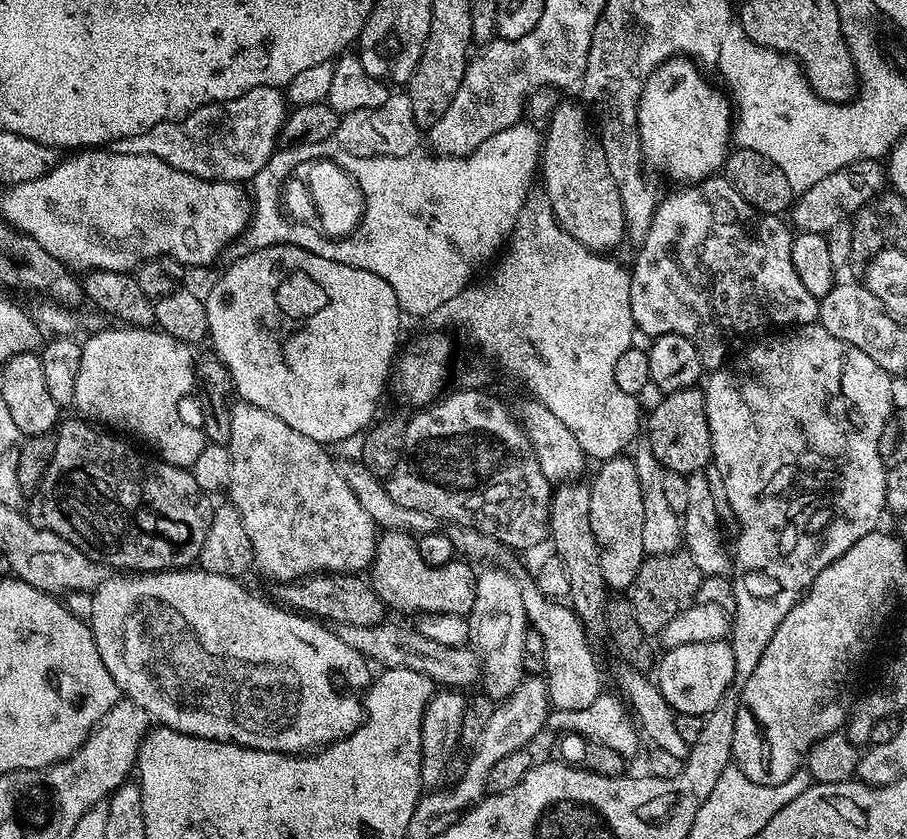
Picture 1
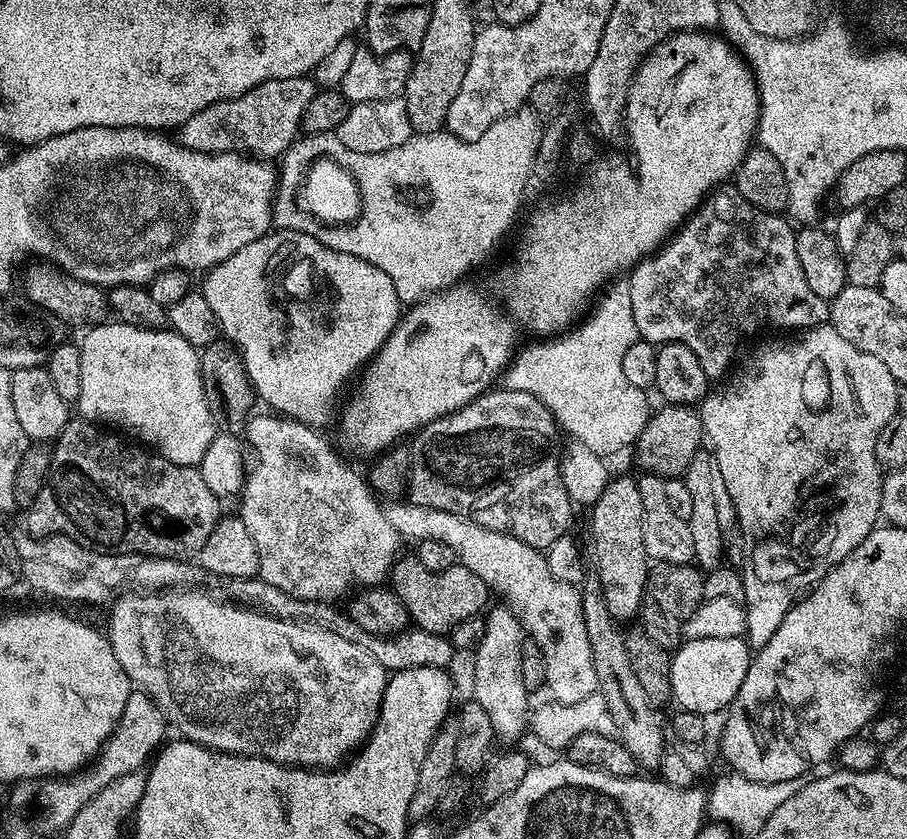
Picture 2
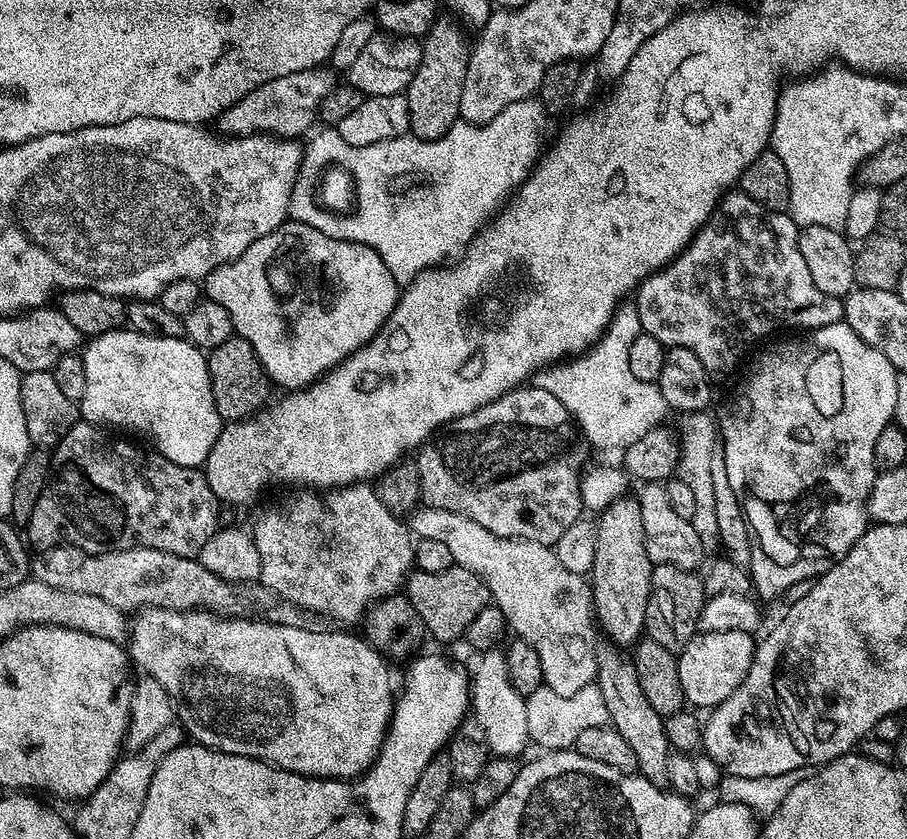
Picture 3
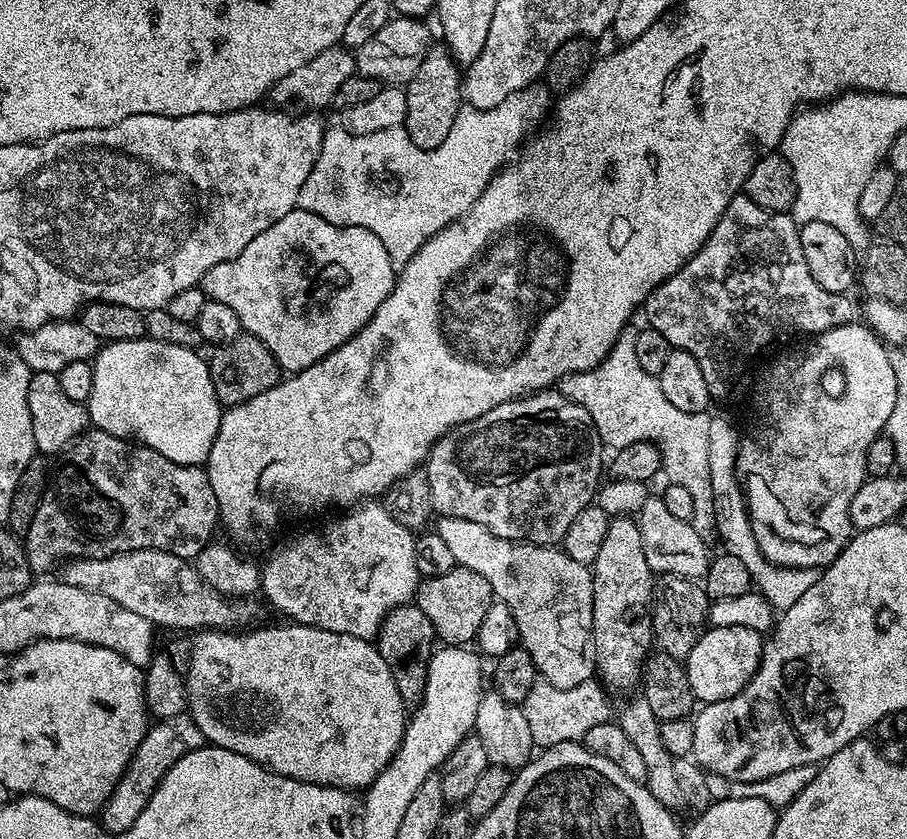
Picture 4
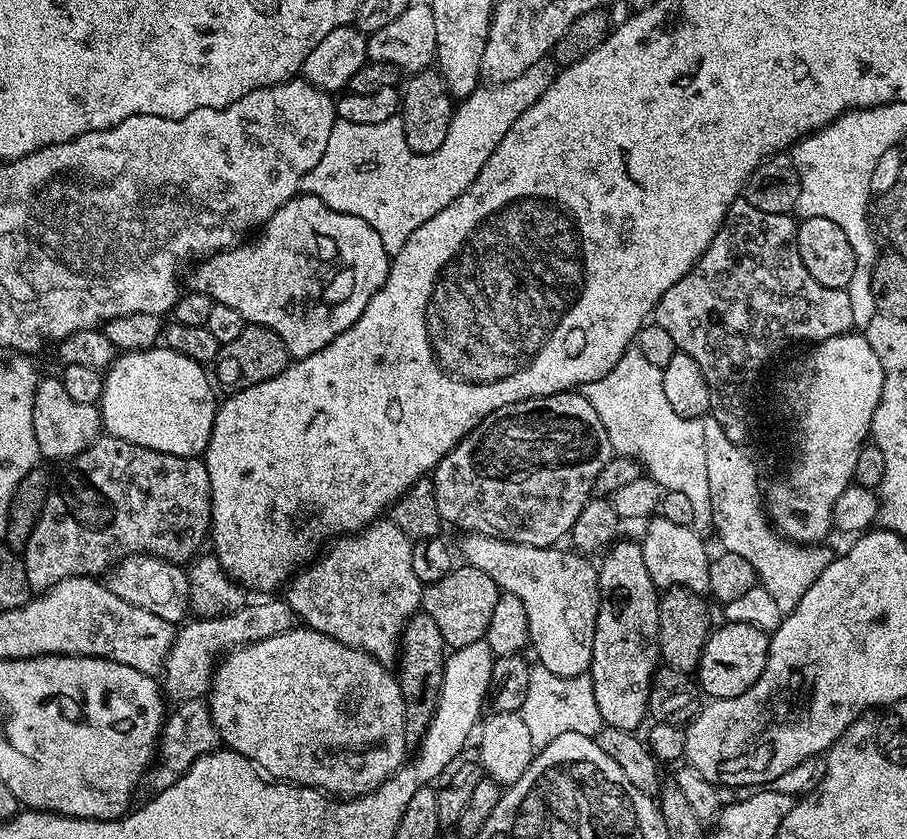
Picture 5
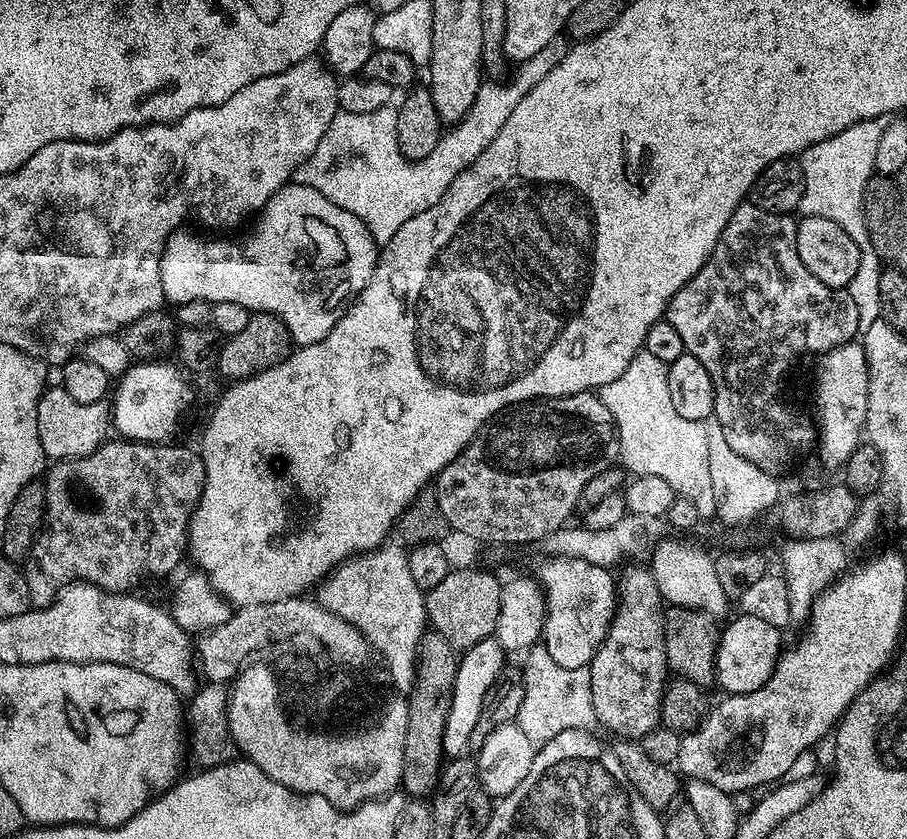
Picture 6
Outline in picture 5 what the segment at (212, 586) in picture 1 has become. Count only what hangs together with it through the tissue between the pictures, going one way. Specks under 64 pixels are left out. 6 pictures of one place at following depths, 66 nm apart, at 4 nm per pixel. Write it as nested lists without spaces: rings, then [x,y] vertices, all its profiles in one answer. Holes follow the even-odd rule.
[[[299,626],[289,630],[281,630],[276,636],[259,640],[253,644],[245,644],[225,655],[217,663],[212,674],[212,687],[208,689],[208,709],[212,715],[214,726],[218,730],[223,747],[230,752],[237,752],[245,756],[251,764],[256,765],[261,773],[267,774],[271,779],[285,784],[299,784],[302,788],[316,788],[333,798],[351,798],[365,796],[374,791],[382,782],[386,782],[400,765],[405,763],[410,752],[410,745],[406,742],[404,733],[404,703],[400,681],[392,676],[387,667],[379,664],[370,654],[361,648],[351,648],[349,644],[338,642],[326,634],[316,632],[307,626]]]

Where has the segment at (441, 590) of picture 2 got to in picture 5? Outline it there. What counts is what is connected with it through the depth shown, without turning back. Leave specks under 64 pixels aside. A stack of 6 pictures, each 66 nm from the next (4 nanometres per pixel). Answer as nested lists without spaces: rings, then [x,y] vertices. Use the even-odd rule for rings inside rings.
[[[471,566],[463,567],[453,567],[446,578],[438,578],[438,582],[427,585],[422,592],[422,611],[434,618],[438,630],[442,630],[445,645],[452,650],[465,648],[487,637],[490,618],[502,591],[490,574],[482,574],[482,570]]]

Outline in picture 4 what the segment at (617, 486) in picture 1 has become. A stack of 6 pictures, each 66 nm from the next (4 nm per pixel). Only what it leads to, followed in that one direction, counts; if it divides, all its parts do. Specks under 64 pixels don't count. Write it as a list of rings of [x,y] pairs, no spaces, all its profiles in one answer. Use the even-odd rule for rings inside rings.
[[[626,516],[615,517],[608,525],[598,558],[590,567],[594,582],[592,651],[596,658],[595,671],[605,689],[613,693],[628,692],[641,683],[644,664],[654,648],[654,574],[646,562],[646,550],[642,550],[639,523]]]

